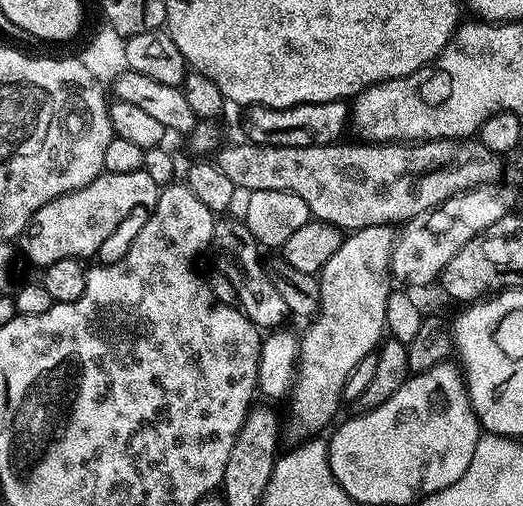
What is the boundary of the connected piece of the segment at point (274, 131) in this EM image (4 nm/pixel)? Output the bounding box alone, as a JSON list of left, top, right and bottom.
[245,101,351,146]

